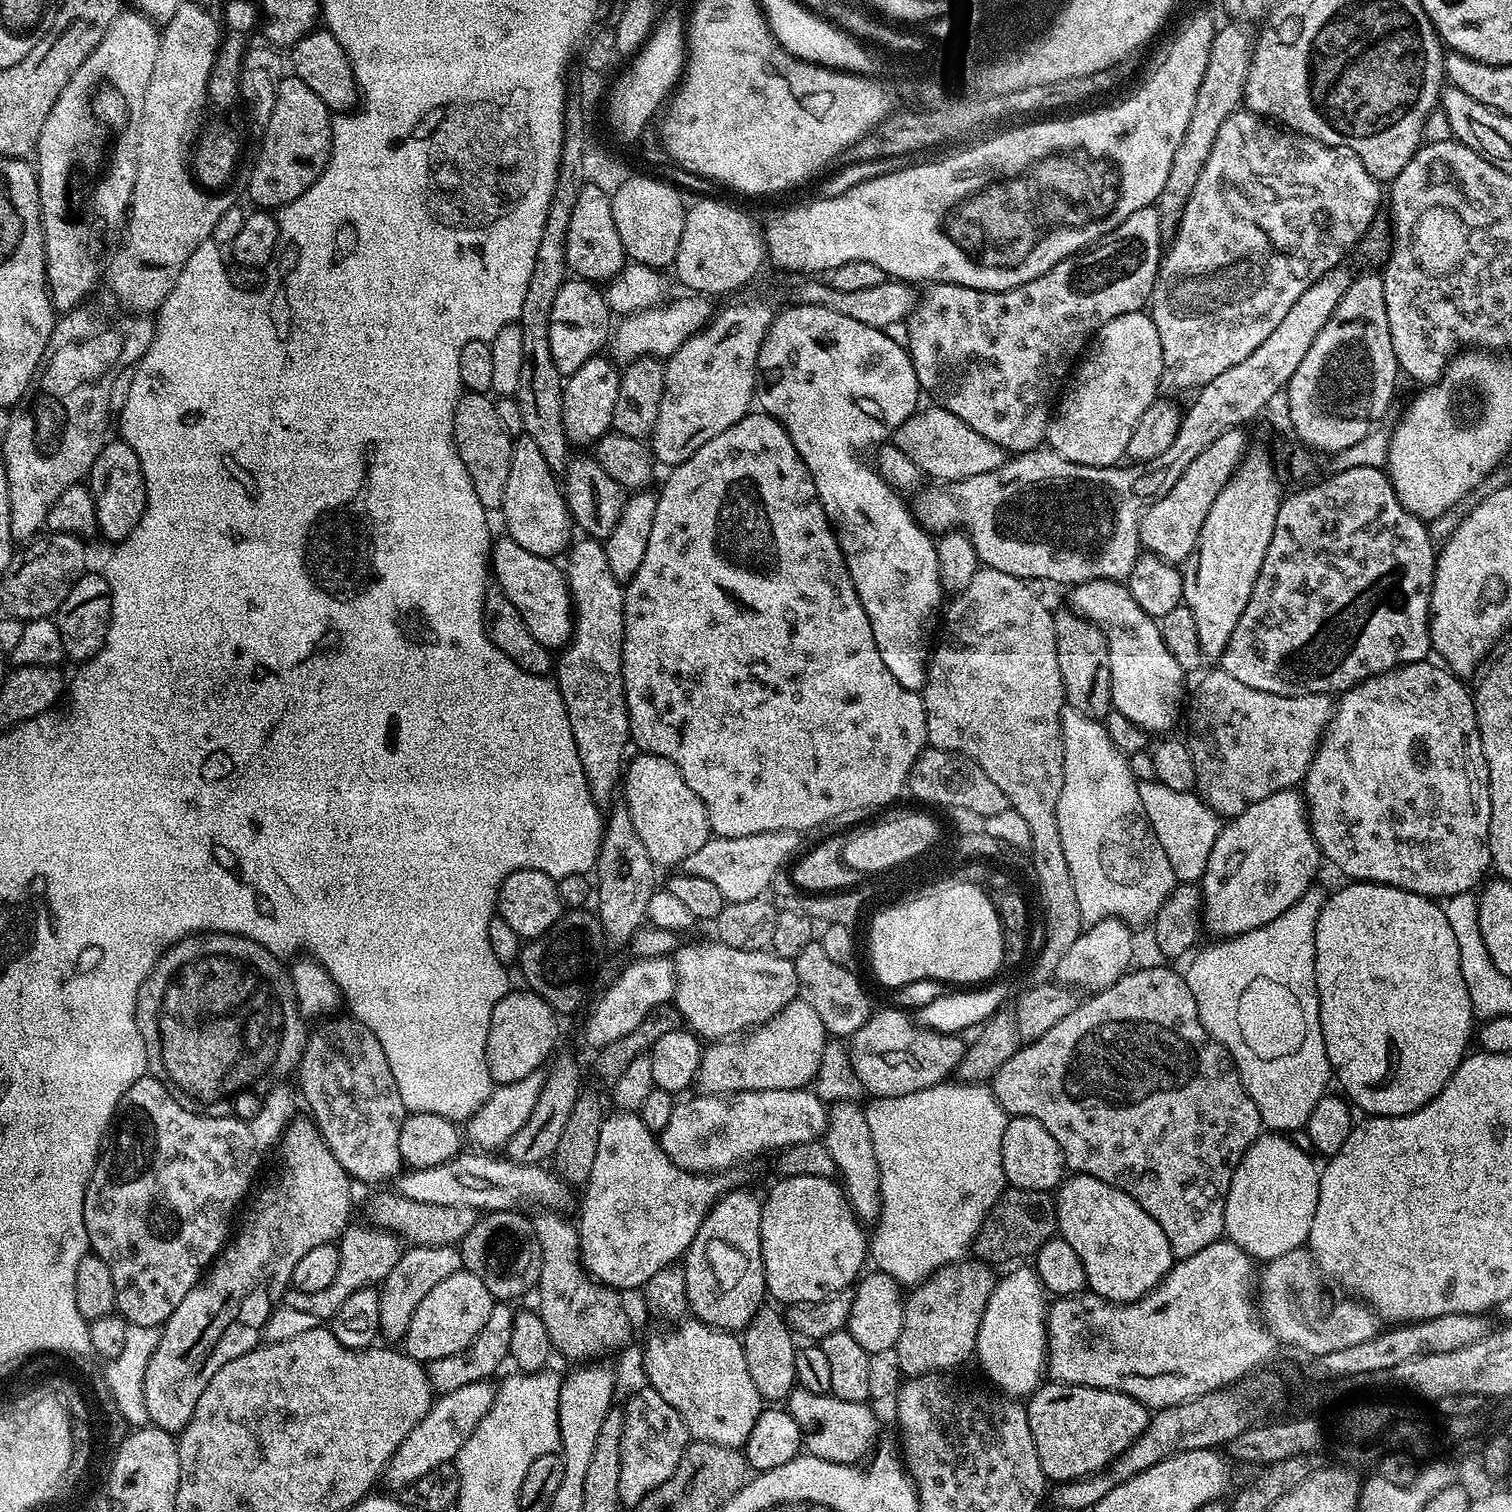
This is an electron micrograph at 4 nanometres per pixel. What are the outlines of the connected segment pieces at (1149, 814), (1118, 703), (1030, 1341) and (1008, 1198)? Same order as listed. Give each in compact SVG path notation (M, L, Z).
M1155 779L1138 783L1138 798L1142 798L1142 810L1146 810L1146 818L1170 861L1170 870L1174 870L1177 881L1203 880L1206 862L1210 862L1210 850L1214 850L1214 842L1222 827L1221 817L1195 791L1170 790L1170 786L1162 786Z
M1087 580L1085 584L1075 585L1071 589L1071 611L1083 616L1091 624L1097 624L1108 643L1110 654L1110 678L1112 679L1112 707L1126 716L1130 722L1143 728L1148 734L1168 734L1176 724L1176 711L1181 711L1182 701L1186 696L1184 680L1186 674L1174 662L1174 654L1166 650L1166 642L1162 642L1159 623L1134 602L1134 594L1130 594L1127 583L1119 580Z
M1016 1266L1009 1276L1000 1276L990 1294L990 1302L979 1326L975 1359L980 1359L984 1372L995 1387L1013 1398L1027 1398L1040 1387L1046 1376L1048 1363L1048 1325L1046 1323L1046 1293L1035 1267Z
M1011 1186L1005 1187L1004 1193L1000 1196L1000 1201L991 1208L986 1214L986 1218L982 1222L982 1226L978 1230L978 1234L974 1239L972 1239L972 1247L970 1249L971 1255L975 1259L981 1262L993 1262L992 1260L1016 1260L1012 1262L1020 1262L1023 1256L1028 1256L1028 1258L1035 1257L1036 1251L1040 1246L1047 1242L1047 1240L1052 1239L1053 1236L1057 1235L1058 1229L1056 1226L1056 1202L1052 1192L1035 1192L1034 1190L1022 1190L1021 1188L1013 1188Z

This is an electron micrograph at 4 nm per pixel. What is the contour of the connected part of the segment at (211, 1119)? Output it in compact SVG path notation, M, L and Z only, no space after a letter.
M146 1074L141 1080L134 1082L134 1086L130 1086L130 1090L126 1090L126 1094L120 1099L120 1105L116 1108L116 1115L113 1116L112 1123L109 1124L108 1131L104 1134L104 1140L100 1144L100 1155L96 1157L96 1168L88 1183L86 1198L84 1199L84 1221L86 1222L88 1247L95 1256L102 1258L102 1262L106 1262L110 1274L114 1274L116 1308L119 1315L123 1316L129 1325L138 1328L160 1328L164 1325L170 1318L170 1314L174 1314L174 1310L178 1310L178 1302L182 1302L182 1298L186 1298L186 1294L190 1294L190 1290L202 1279L206 1269L220 1255L224 1245L228 1243L230 1233L234 1228L232 1215L235 1214L236 1207L240 1203L243 1205L249 1195L248 1187L251 1186L252 1179L256 1176L256 1167L260 1164L260 1155L271 1144L273 1147L279 1141L294 1116L292 1111L296 1108L297 1097L294 1092L294 1097L292 1097L290 1089L280 1087L284 1086L276 1086L271 1089L273 1092L265 1098L260 1113L252 1121L239 1120L238 1117L231 1116L231 1114L199 1116L196 1112L186 1110L168 1093L164 1081L152 1074Z

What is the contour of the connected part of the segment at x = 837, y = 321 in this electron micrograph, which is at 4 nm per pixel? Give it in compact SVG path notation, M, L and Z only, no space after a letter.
M797 303L795 307L786 309L781 316L779 313L768 327L768 333L762 342L756 363L755 399L758 401L759 407L769 416L776 417L780 425L790 434L790 442L794 442L794 450L798 450L801 462L806 466L806 470L810 470L810 474L814 478L814 486L818 490L822 510L827 514L829 522L832 523L836 540L844 552L844 561L850 570L854 590L862 602L862 610L866 610L866 618L870 618L870 630L874 630L876 649L878 654L882 654L882 662L886 662L886 670L890 670L890 674L894 674L894 678L898 678L898 682L902 682L904 688L910 689L911 692L920 692L928 680L930 649L933 647L934 633L938 628L936 607L940 604L940 596L942 597L940 579L938 578L938 554L933 537L928 537L931 535L916 521L915 516L912 515L911 507L905 501L903 504L899 500L901 497L894 494L893 488L876 473L875 467L871 463L832 464L832 456L836 460L848 460L855 454L856 448L870 447L869 449L871 449L873 446L885 443L890 434L895 433L896 428L902 426L902 422L906 422L906 418L910 418L912 413L917 411L918 405L921 403L919 400L920 396L922 397L922 389L912 365L912 358L908 354L907 347L888 337L885 329L866 326L862 322L854 322L854 318L846 318L846 314L838 314L834 310L822 306Z

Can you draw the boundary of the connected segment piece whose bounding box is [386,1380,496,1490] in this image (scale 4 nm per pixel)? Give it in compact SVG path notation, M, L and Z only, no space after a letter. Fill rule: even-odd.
M479 1380L470 1382L470 1386L462 1386L462 1390L437 1395L433 1399L432 1409L422 1418L422 1422L418 1422L418 1426L414 1426L414 1430L410 1430L410 1434L406 1434L402 1446L398 1446L398 1450L394 1450L388 1459L386 1480L404 1490L422 1478L422 1474L430 1474L434 1466L453 1463L462 1446L466 1446L466 1438L474 1434L478 1422L482 1422L490 1410L496 1396L496 1388L490 1385L488 1380Z

